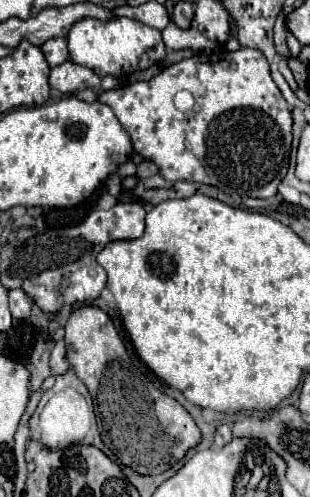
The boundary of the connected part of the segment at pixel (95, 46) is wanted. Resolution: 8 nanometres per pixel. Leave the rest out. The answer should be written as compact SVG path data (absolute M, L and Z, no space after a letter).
M91 17L81 19L71 27L67 43L69 43L71 61L93 69L99 77L149 69L151 65L155 65L165 57L161 31L129 17L117 17L111 21L99 21Z

